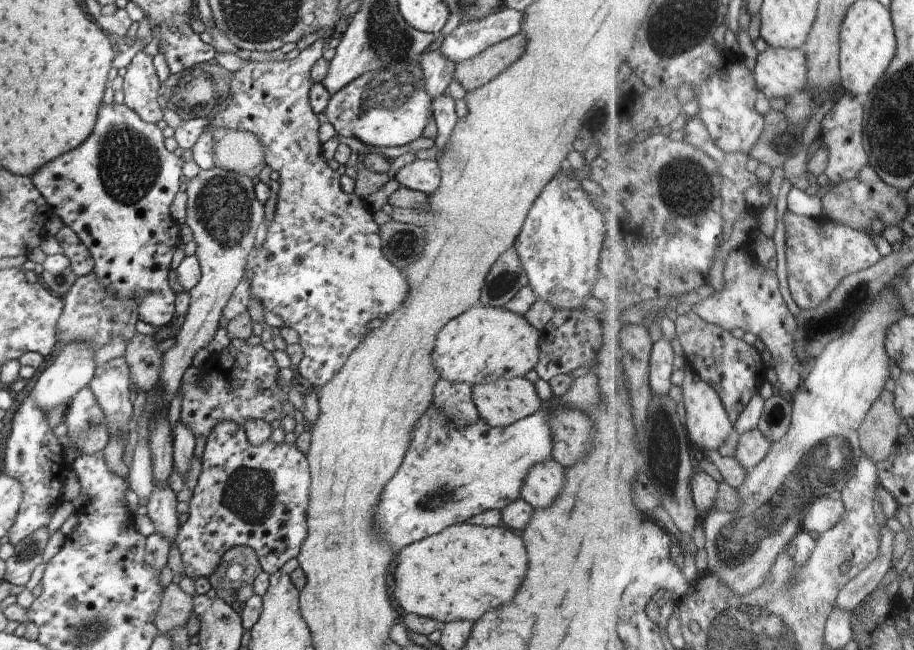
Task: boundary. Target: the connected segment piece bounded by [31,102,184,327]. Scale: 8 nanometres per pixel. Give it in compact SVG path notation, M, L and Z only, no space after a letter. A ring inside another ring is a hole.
M126 103L100 104L92 134L76 150L50 160L32 174L34 186L46 199L52 213L76 232L94 262L93 272L102 290L116 298L132 298L138 306L138 318L156 327L174 318L176 292L169 286L170 262L181 243L180 224L170 215L170 206L184 179L182 158L164 146L158 125L144 122Z

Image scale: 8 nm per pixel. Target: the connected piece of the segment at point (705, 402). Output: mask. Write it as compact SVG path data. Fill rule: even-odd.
M697 376L688 378L683 387L688 416L686 427L689 430L691 443L706 452L720 451L725 444L728 444L730 436L737 430L736 422L733 420L725 400L717 388Z

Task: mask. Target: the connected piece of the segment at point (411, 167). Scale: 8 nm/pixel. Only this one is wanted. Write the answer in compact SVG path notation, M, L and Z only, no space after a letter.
M413 157L413 160L400 168L393 177L401 187L428 195L436 192L436 188L440 186L440 166L436 159L420 160Z

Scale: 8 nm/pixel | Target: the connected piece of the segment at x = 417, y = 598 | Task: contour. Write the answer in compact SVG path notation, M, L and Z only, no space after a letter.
M458 523L405 546L394 559L394 598L404 612L432 618L440 625L452 622L478 620L486 610L502 606L502 602L512 600L518 586L526 576L526 548L518 534L504 526L482 527L474 524Z

